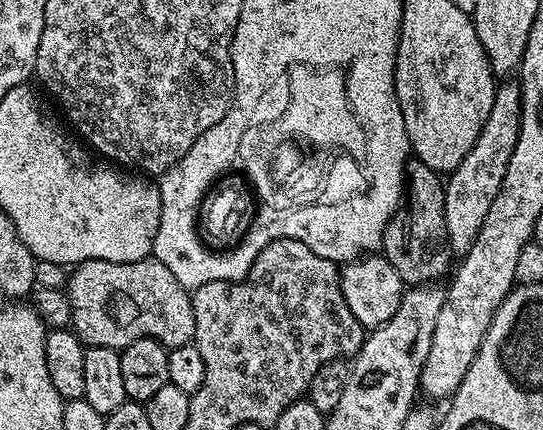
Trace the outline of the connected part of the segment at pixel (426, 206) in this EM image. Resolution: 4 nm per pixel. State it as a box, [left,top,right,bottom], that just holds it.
[383,163,450,286]

